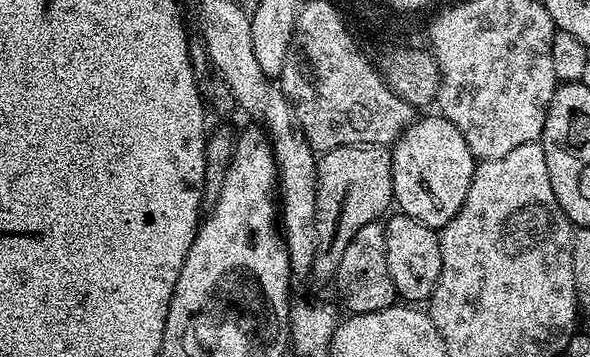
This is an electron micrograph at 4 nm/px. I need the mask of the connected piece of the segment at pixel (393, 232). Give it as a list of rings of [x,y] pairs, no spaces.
[[[389,215],[383,221],[386,270],[390,270],[392,285],[396,288],[396,295],[401,301],[427,301],[438,282],[438,274],[442,274],[442,250],[437,229],[426,226],[409,216],[395,215]]]

